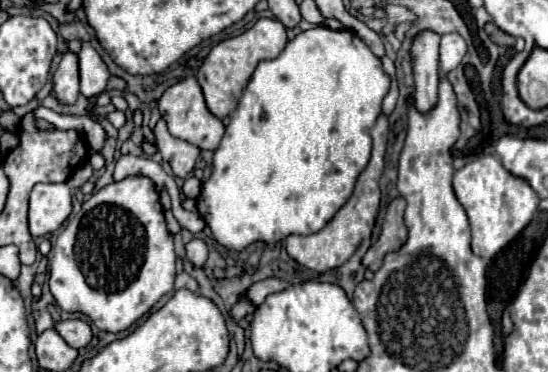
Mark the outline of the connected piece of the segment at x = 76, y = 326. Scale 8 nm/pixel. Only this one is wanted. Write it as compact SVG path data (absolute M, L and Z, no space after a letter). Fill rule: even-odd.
M67 319L67 321L59 321L55 325L57 333L75 349L83 349L89 345L89 341L93 339L93 331L91 325L87 321L81 319Z

